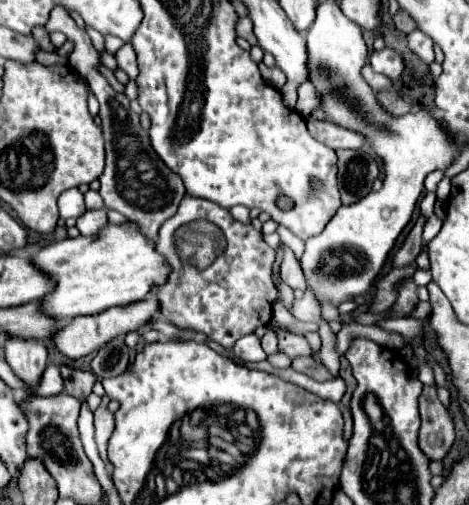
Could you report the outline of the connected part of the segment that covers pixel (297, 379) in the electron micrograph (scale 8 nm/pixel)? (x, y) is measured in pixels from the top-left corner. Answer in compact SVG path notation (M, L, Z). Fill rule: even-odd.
M260 362L260 364L266 364L266 366L264 366L266 372L272 372L272 374L276 374L276 376L280 376L280 378L284 378L284 380L288 380L288 382L292 382L292 384L296 384L296 386L308 390L308 392L312 392L312 394L320 396L322 400L340 402L340 398L344 396L346 386L344 386L344 380L342 380L342 378L332 378L332 380L326 380L326 382L316 382L316 380L308 378L306 374L294 372L292 368L278 370L278 368L270 366L268 362Z

